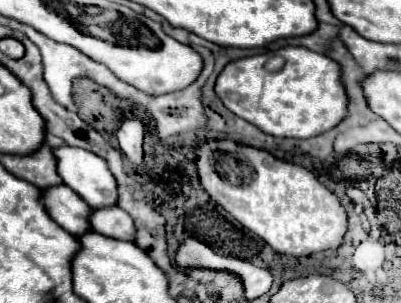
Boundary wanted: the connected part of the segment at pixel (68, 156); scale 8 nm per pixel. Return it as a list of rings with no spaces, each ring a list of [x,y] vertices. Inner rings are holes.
[[[63,146],[55,150],[57,172],[91,208],[117,204],[117,182],[101,156],[89,150]]]

